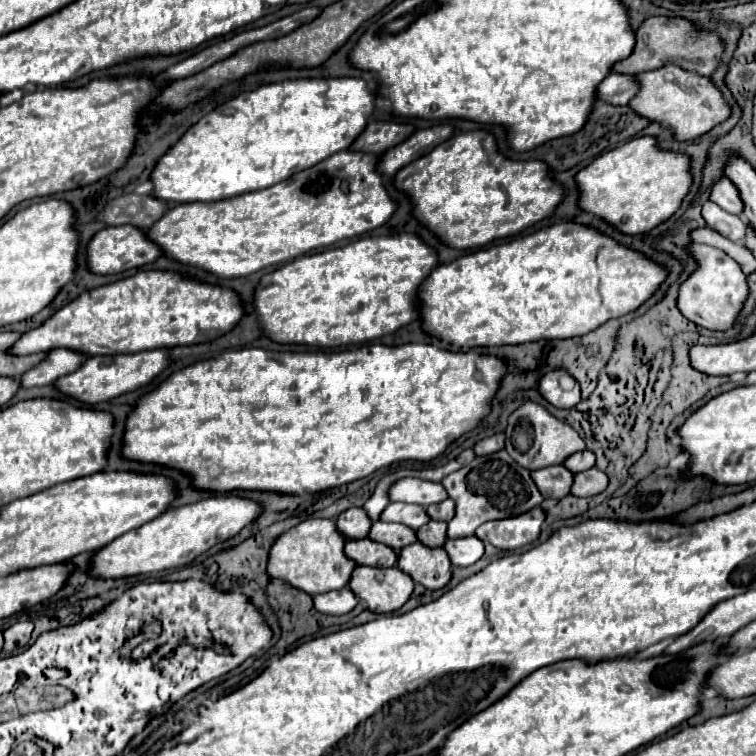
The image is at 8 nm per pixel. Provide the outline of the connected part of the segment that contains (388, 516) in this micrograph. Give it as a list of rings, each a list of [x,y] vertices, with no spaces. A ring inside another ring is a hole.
[[[389,503],[385,511],[381,513],[381,521],[385,523],[401,523],[411,527],[413,531],[417,527],[423,527],[429,523],[429,515],[425,515],[425,509],[421,505],[409,505],[409,503]]]

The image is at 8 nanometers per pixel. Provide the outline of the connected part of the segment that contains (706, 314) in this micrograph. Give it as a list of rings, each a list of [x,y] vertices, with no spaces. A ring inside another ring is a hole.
[[[689,243],[685,245],[685,249],[693,253],[697,269],[679,287],[677,307],[681,315],[705,329],[715,329],[715,331],[729,329],[735,323],[739,309],[743,307],[743,301],[749,295],[745,273],[733,259],[729,259],[729,255],[725,255],[719,249],[701,243]]]

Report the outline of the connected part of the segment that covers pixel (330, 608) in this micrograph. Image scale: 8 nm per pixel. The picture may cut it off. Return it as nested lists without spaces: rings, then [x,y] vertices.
[[[345,587],[345,589],[337,589],[337,591],[327,591],[327,593],[315,595],[313,597],[313,605],[315,605],[315,609],[319,613],[343,615],[343,613],[349,613],[357,605],[357,599]]]

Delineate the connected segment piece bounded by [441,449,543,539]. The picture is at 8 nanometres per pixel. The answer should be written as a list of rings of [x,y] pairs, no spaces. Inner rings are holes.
[[[495,451],[485,457],[475,457],[471,463],[461,467],[459,471],[447,475],[441,485],[447,495],[455,501],[455,517],[449,521],[447,535],[451,539],[469,537],[475,533],[479,525],[493,519],[507,519],[513,515],[521,515],[537,505],[541,505],[543,497],[535,487],[529,471],[525,467],[513,463],[507,451]]]

